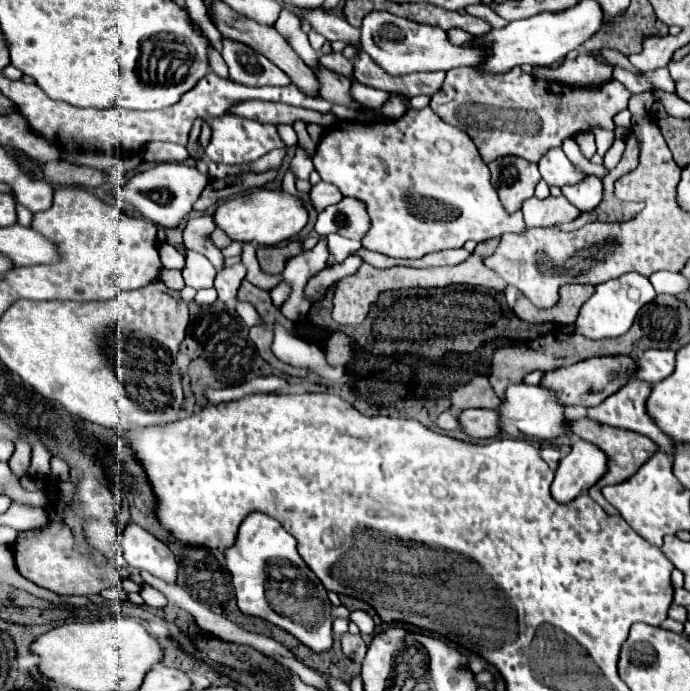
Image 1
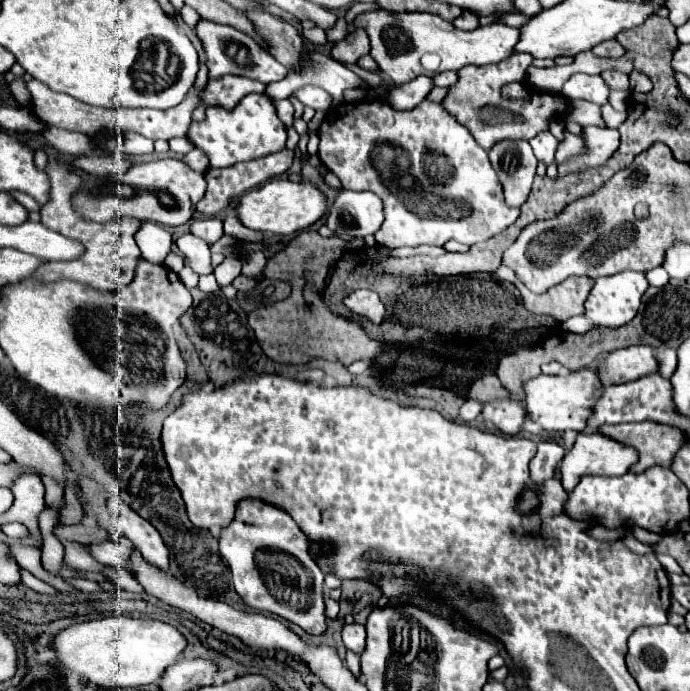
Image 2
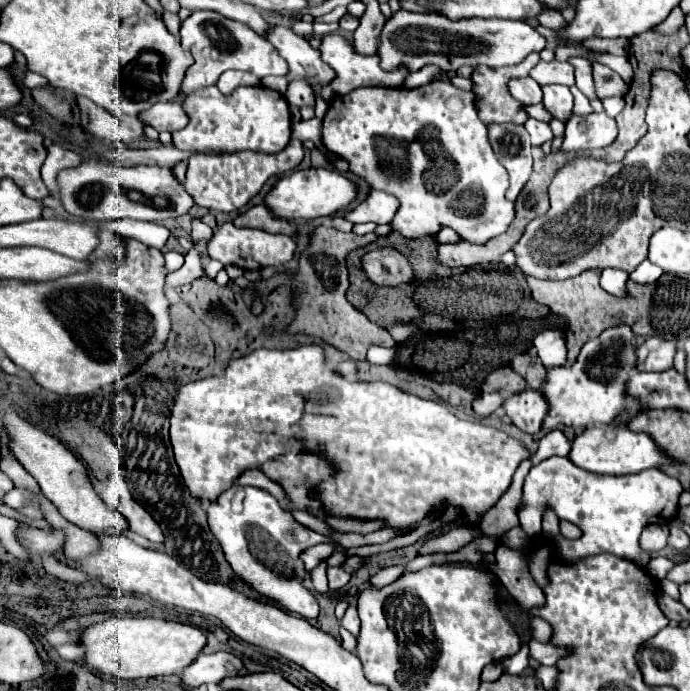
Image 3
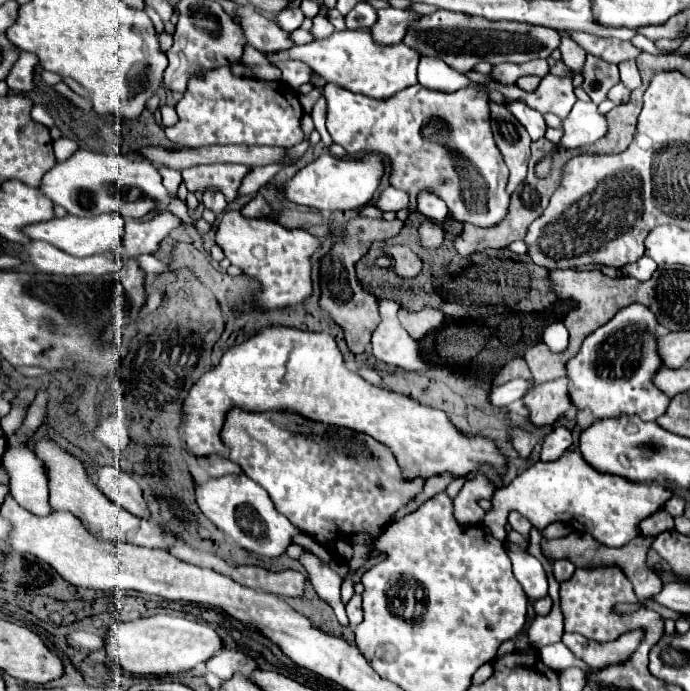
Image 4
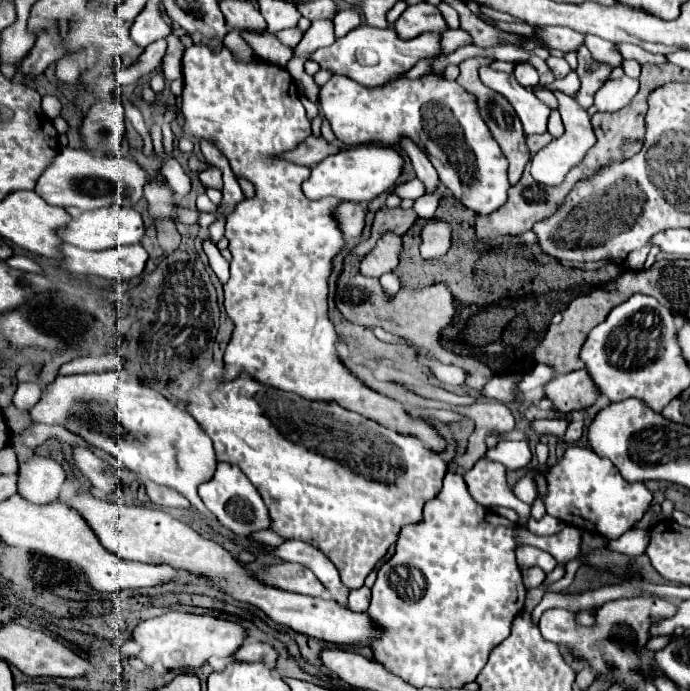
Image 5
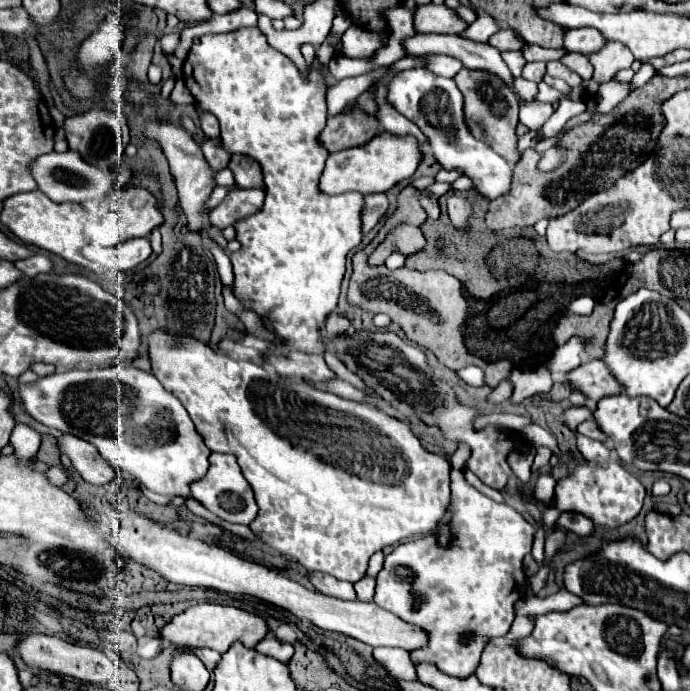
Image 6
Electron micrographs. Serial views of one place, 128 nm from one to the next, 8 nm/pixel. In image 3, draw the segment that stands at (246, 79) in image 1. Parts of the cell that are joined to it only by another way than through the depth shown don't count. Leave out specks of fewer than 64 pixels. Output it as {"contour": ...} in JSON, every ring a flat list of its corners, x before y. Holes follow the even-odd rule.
{"contour":[[196,10,192,12,180,26,180,44,190,50,194,56,194,64,184,74,182,90,198,90,216,84,222,72,226,70,244,70,252,72,258,78,264,76,286,76,288,64,278,56,272,44,268,44,260,34,256,34,250,26,230,20,212,10]]}

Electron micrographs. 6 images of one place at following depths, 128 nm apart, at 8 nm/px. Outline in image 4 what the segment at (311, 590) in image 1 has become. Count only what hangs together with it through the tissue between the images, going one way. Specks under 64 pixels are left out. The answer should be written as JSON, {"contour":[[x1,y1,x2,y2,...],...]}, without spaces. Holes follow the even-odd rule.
{"contour":[[228,474,222,478,212,478,204,484,194,482,194,492,196,492,198,508,220,530,224,530,232,540,236,540,238,546,256,552,260,556,284,554,286,546,292,542,292,536,300,534,290,524,290,520,274,508,268,492,244,474]]}

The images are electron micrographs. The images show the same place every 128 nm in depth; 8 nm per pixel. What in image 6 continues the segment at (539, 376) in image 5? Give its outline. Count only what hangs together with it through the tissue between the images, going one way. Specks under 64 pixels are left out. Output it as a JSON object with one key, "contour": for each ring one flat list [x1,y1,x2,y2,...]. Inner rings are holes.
{"contour":[[574,336,574,338,570,338,566,344,562,344,562,346,554,352,552,360,548,362,550,372,552,372,554,376,562,372,562,376,564,376,564,374,568,374,570,370,574,370,576,366,580,366,582,362,586,362,586,360,588,360,588,354,586,354,586,350,584,350,584,344,586,344,586,342,588,342,586,338]]}

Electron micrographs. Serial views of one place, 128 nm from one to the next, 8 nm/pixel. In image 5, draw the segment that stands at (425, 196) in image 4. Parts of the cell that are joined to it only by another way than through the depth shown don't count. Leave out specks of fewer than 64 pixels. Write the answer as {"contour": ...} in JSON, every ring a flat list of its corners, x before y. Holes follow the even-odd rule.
{"contour":[[400,138,400,150,406,152,406,156,412,160,412,166,416,170,416,176,426,184,426,192,434,192,438,188,438,174,436,168,432,166,432,162,428,160,426,152,422,148,418,148,412,140,408,138]]}

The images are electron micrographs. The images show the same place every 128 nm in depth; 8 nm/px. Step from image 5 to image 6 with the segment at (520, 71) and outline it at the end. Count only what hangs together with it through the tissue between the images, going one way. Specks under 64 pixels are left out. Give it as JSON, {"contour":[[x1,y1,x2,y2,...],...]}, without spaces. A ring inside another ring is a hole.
{"contour":[[528,62,524,66,524,72,522,72,522,78,526,80,532,80,532,82,540,82,546,74,546,64,544,62]]}

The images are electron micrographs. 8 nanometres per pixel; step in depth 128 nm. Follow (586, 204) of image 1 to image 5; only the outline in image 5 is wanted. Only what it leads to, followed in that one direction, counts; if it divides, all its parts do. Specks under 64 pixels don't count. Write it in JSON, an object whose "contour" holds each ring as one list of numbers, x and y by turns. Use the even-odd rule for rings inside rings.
{"contour":[[558,92,556,98,558,98,558,112,560,112,562,122,566,126,566,132,560,138,554,138,548,146,544,146,530,161,530,173,534,176,534,180,540,182,542,186,559,185,564,180,564,176,570,172,570,168,576,166,578,160,582,160,584,154,588,152,588,148,594,146,594,142,596,142,588,112,584,108,580,108,570,96,566,96,562,92]]}

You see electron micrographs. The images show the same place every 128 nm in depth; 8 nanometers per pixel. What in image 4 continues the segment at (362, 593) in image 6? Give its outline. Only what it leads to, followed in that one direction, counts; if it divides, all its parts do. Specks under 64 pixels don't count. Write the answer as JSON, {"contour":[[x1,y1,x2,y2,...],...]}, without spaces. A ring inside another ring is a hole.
{"contour":[[354,594,350,598,350,602,346,604,346,612,348,612,350,624,360,624,362,620,362,596,360,594]]}

